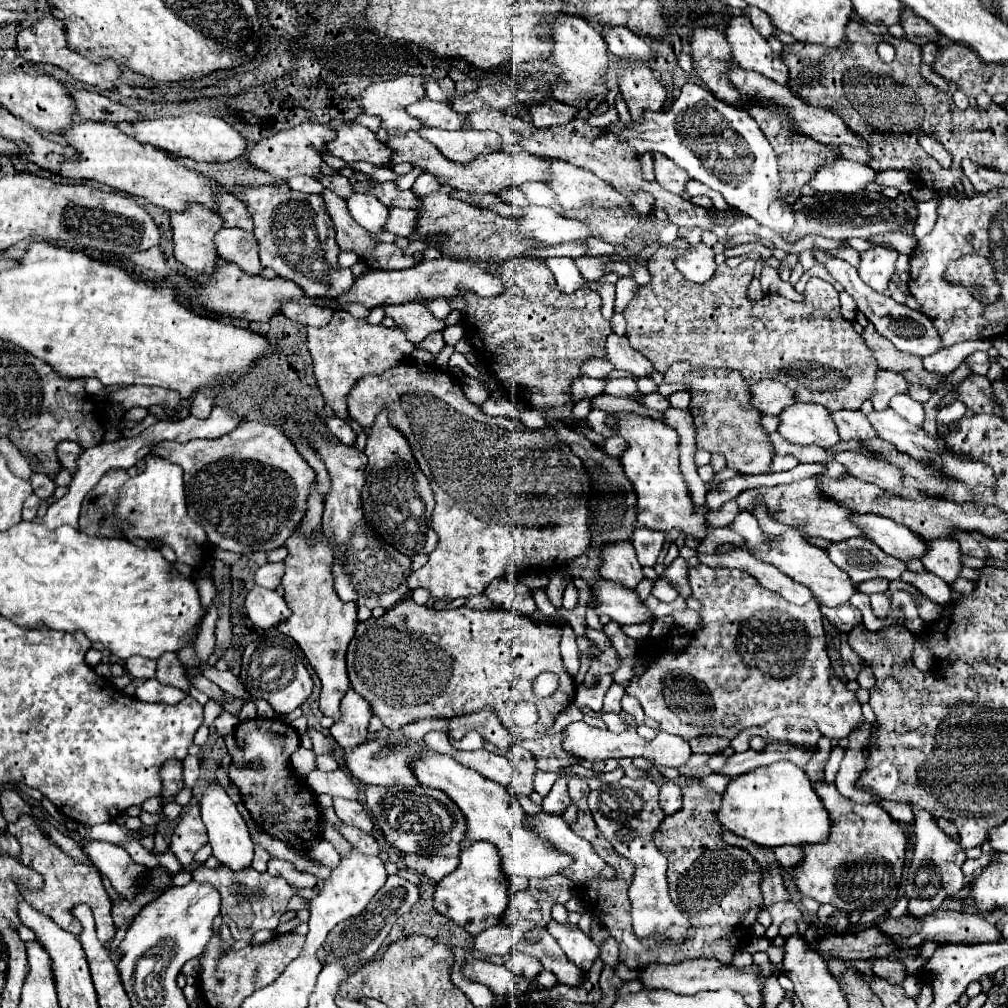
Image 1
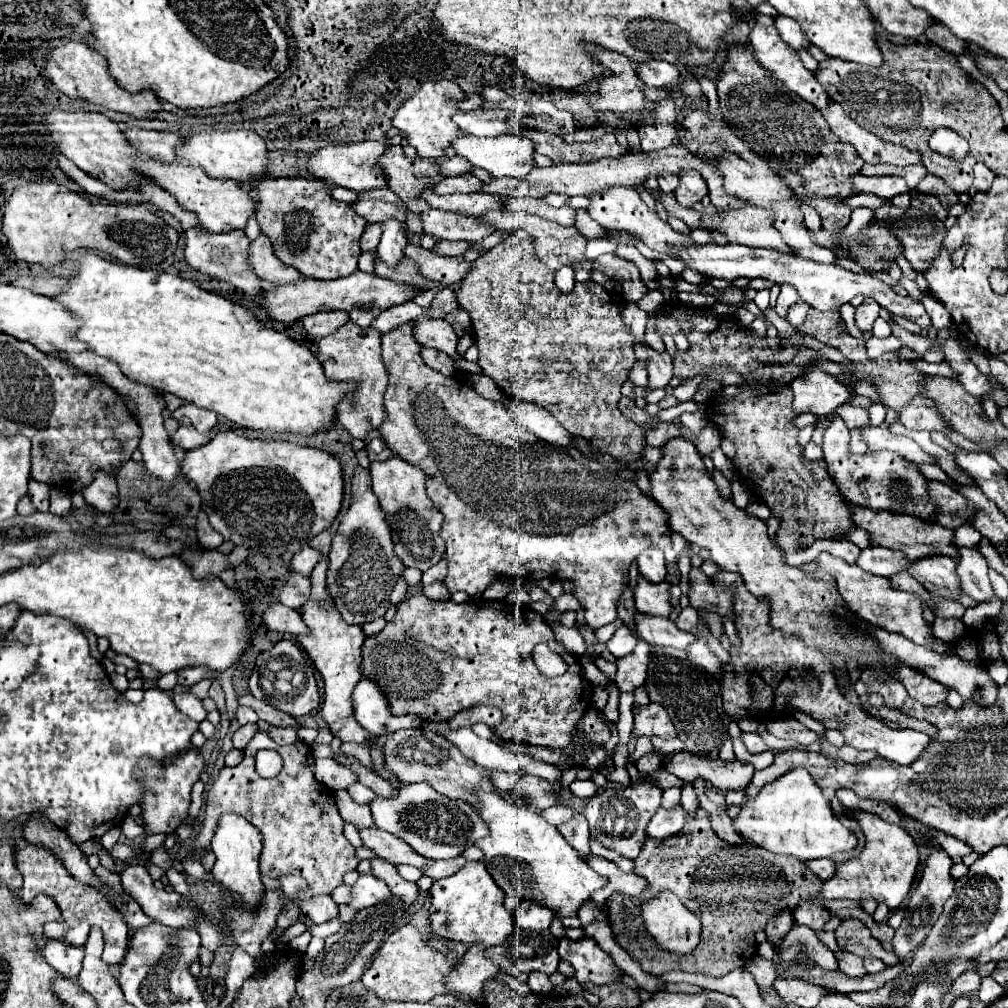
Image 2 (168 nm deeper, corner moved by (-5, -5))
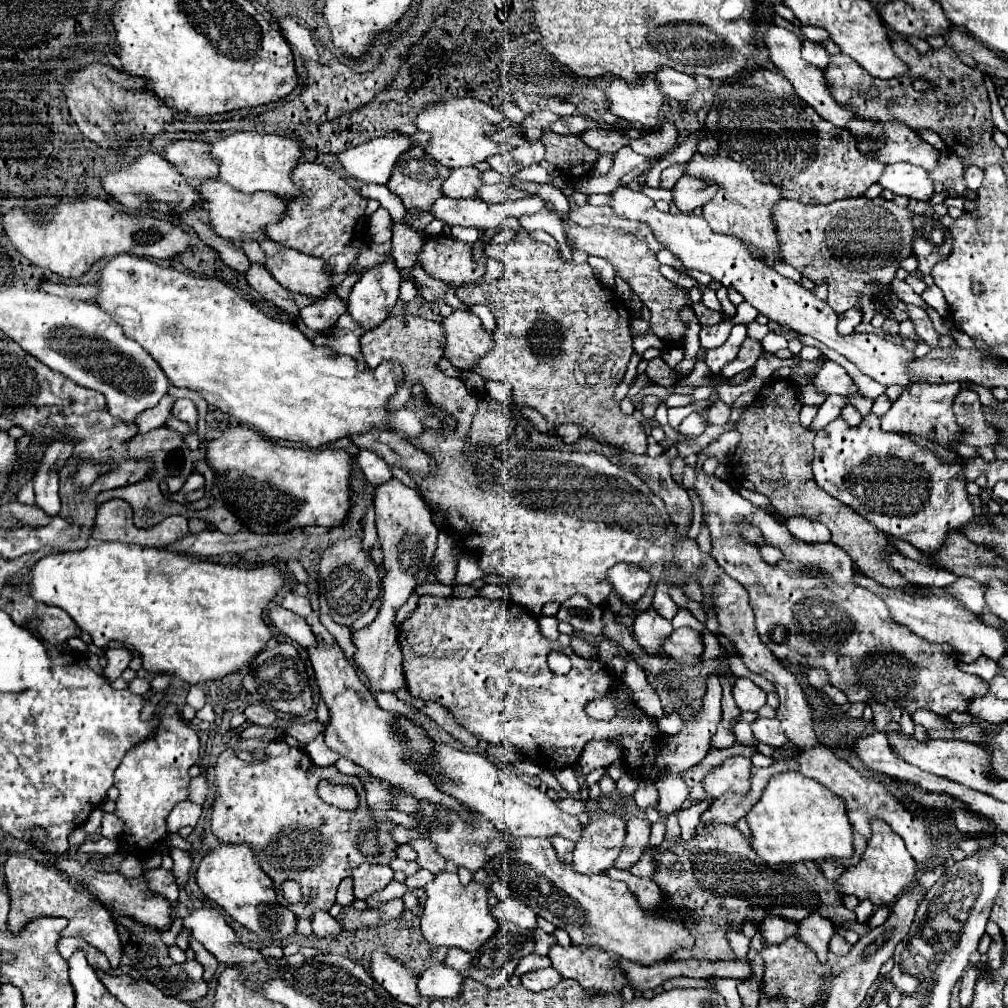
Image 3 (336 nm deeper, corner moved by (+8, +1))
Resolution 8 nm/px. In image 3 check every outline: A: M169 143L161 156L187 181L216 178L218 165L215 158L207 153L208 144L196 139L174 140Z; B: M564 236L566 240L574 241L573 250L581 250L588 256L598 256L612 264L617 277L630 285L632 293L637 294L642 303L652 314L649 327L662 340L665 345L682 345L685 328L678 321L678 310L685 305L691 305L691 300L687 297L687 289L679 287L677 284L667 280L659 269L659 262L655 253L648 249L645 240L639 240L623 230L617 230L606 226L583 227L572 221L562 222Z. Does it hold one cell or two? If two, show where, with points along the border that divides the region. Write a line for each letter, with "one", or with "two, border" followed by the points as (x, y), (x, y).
A: one
B: one

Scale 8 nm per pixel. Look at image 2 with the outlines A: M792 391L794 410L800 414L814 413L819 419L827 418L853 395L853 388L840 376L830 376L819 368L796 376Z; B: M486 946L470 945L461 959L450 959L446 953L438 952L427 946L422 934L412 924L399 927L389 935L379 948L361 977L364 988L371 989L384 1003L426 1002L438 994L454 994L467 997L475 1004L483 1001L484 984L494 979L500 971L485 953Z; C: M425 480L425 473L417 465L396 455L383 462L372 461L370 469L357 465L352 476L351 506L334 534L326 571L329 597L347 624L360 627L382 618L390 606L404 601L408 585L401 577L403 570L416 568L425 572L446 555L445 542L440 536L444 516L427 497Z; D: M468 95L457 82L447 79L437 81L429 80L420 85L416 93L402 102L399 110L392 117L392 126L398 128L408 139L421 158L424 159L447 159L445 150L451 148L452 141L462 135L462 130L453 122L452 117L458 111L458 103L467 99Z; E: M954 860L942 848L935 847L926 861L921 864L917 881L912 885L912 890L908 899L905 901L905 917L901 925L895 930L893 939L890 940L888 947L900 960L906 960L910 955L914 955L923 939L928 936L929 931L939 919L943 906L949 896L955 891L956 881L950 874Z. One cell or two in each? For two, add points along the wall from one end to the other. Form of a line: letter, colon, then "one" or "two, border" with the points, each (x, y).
A: one
B: two, border (458, 959), (445, 977), (445, 987), (450, 993)
C: two, border (370, 469), (371, 490), (376, 496), (379, 507), (390, 527), (393, 553), (405, 568)
D: one
E: one

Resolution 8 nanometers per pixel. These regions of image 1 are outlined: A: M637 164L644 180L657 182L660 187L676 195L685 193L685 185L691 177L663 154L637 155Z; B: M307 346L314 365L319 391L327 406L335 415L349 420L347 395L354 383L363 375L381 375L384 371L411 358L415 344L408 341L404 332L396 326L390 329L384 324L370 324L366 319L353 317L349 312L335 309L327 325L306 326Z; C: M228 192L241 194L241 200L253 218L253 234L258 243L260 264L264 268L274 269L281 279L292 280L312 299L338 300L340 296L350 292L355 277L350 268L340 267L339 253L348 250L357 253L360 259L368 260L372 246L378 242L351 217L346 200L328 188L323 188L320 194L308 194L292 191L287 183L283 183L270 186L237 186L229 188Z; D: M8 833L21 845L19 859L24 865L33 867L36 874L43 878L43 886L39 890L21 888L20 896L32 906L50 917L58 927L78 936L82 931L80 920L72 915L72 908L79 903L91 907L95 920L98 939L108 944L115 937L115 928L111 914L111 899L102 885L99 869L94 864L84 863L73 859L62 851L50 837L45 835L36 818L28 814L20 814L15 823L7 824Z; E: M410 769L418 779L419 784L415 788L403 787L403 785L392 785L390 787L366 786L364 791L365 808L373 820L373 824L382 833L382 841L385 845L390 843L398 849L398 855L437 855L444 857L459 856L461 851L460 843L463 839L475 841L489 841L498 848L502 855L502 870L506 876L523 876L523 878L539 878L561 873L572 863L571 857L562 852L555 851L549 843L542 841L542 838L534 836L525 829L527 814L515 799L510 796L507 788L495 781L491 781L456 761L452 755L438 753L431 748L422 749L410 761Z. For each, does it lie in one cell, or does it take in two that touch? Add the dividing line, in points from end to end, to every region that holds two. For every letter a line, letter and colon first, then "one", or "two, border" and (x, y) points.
A: two, border (653, 154), (652, 162), (655, 181)
B: one
C: two, border (320, 194), (325, 212), (329, 216), (334, 230), (336, 243), (342, 250)
D: one
E: two, border (419, 784), (438, 788), (455, 804), (464, 817), (465, 836)

